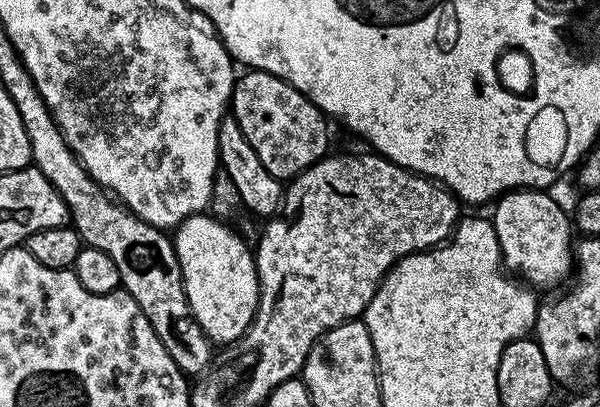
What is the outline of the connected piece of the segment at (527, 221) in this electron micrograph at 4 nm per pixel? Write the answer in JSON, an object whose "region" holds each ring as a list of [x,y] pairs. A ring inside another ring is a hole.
{"region":[[[544,189],[510,191],[495,200],[496,212],[490,215],[498,233],[503,266],[513,276],[536,289],[552,287],[562,282],[567,275],[568,279],[574,267],[574,228],[569,212],[563,211],[548,194]]]}

